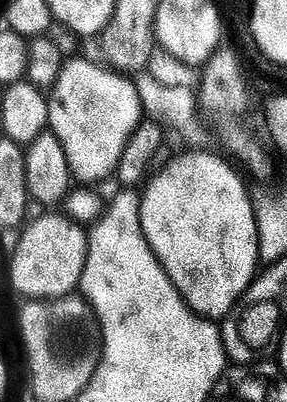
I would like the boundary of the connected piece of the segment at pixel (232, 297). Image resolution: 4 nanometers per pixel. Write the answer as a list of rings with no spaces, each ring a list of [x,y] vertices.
[[[187,151],[184,157],[171,161],[155,178],[150,178],[151,186],[142,190],[143,206],[141,223],[143,234],[153,247],[163,270],[182,295],[183,302],[200,317],[216,323],[230,318],[238,301],[244,300],[251,288],[257,268],[261,265],[259,257],[259,225],[251,197],[243,186],[243,181],[211,151]]]

